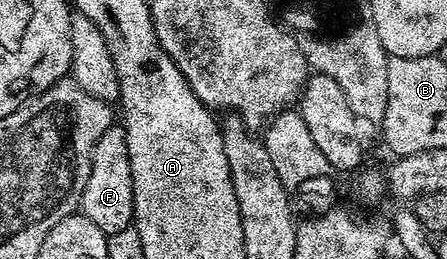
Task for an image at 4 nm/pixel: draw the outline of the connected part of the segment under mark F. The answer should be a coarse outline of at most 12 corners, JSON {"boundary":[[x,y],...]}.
{"boundary":[[123,125],[98,140],[79,209],[104,234],[133,223]]}

